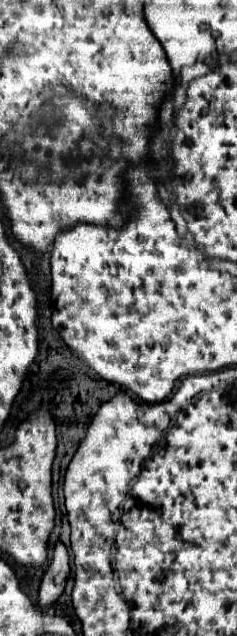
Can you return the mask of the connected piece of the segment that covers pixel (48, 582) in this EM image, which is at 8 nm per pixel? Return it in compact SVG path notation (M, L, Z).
M57 543L55 555L51 559L51 565L49 565L49 569L41 581L41 589L39 589L39 607L43 611L51 609L57 603L57 599L63 595L69 573L71 573L69 551L63 543Z

